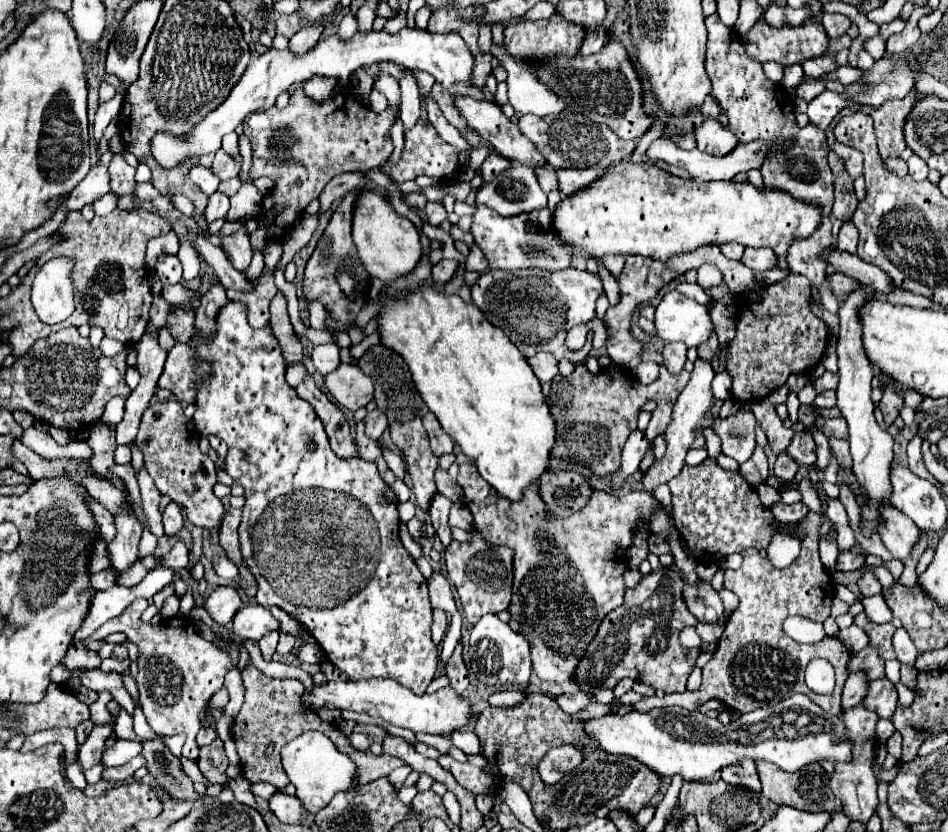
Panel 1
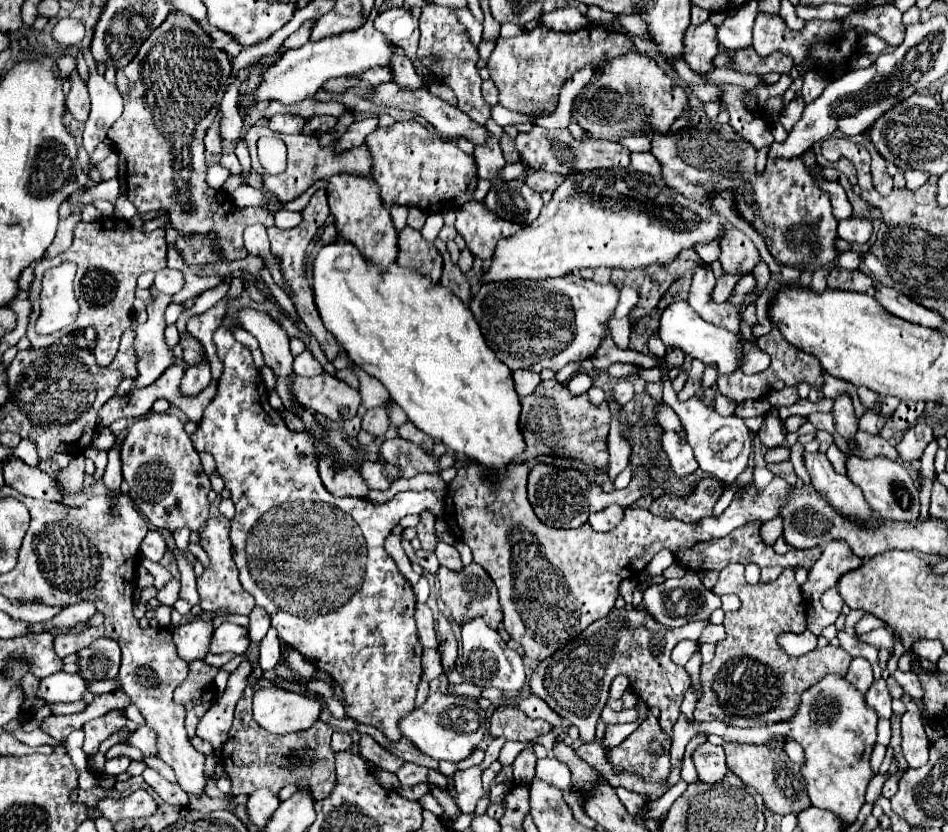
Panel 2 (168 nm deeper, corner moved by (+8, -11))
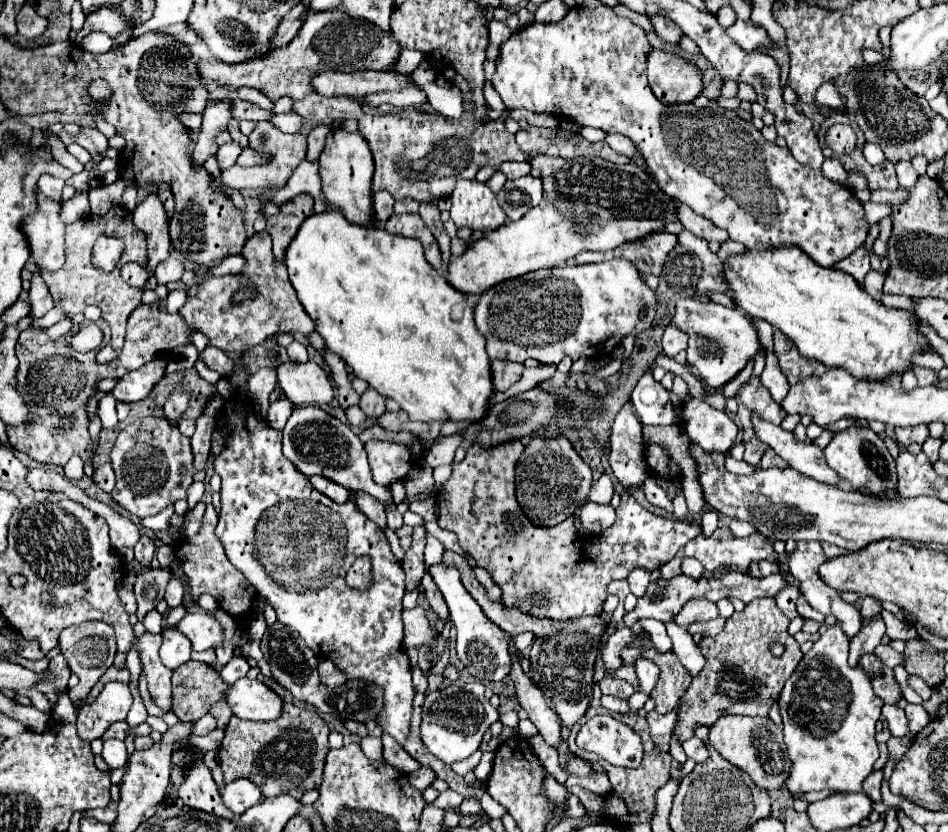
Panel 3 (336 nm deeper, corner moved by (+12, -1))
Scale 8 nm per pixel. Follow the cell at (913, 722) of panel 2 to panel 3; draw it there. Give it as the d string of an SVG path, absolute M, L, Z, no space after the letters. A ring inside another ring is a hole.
M893 707L889 709L888 716L884 717L886 723L888 723L888 729L892 733L892 737L904 737L908 735L908 719L903 709L899 707Z

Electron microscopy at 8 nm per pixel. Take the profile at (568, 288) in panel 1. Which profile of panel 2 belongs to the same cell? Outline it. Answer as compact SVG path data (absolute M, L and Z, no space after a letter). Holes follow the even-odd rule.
M570 273L558 279L542 279L542 281L514 279L514 281L484 283L478 289L478 293L472 297L470 311L474 313L488 347L496 353L496 357L502 363L510 367L510 371L530 369L540 373L542 369L552 369L556 373L566 363L588 359L596 353L604 337L604 325L608 317L614 315L616 303L618 303L618 289L614 287L614 283L600 285Z

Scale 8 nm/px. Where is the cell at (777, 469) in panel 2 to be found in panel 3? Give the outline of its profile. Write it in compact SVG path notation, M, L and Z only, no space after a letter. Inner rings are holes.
M768 449L766 453L764 453L764 457L762 457L762 463L760 463L760 467L764 469L768 469L768 467L786 467L788 463L784 461L784 459L780 459L776 453L772 453L772 449Z

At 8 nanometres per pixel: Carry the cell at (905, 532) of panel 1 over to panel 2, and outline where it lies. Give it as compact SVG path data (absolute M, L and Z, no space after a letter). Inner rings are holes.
M804 453L804 461L812 477L812 487L816 487L836 511L848 515L848 519L876 519L860 487L856 487L846 475L836 473L824 453Z

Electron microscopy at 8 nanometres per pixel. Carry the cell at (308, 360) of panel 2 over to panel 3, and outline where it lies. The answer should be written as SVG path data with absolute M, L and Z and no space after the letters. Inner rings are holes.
M292 341L292 343L286 347L286 353L288 353L290 361L296 361L296 363L306 363L306 361L308 361L306 347L304 347L300 341Z

